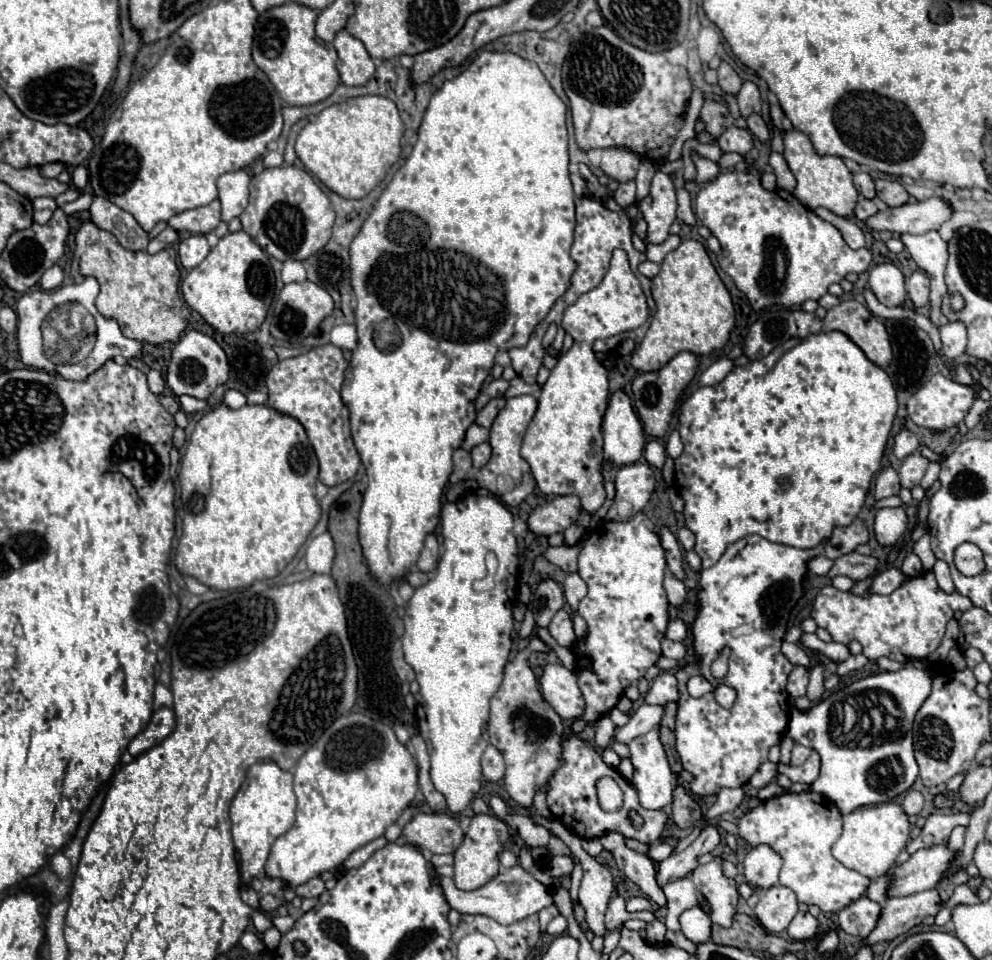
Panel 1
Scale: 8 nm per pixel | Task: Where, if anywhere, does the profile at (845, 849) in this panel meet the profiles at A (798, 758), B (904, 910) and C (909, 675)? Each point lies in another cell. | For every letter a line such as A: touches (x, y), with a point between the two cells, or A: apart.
A: apart
B: apart
C: touches (869, 805)

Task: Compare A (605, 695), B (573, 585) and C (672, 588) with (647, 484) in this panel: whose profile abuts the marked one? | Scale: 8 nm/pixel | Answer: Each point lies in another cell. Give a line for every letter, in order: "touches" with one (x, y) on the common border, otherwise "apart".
A: touches (623, 521)
B: apart
C: apart

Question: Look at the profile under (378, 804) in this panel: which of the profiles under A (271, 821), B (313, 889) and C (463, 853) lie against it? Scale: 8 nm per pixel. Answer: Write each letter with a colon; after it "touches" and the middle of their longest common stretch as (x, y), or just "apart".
A: touches (289, 829)
B: touches (308, 880)
C: apart

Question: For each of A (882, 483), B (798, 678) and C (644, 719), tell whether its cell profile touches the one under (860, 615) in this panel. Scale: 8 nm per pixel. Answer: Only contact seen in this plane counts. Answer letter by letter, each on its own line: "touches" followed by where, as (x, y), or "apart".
A: apart
B: apart
C: apart

